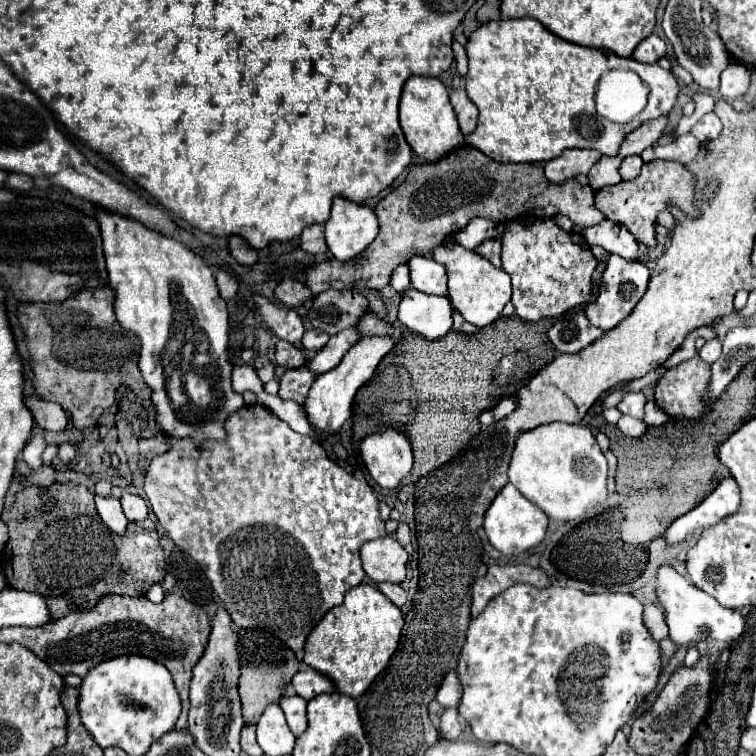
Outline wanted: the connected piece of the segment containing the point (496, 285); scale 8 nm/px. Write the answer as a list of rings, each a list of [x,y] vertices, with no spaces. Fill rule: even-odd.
[[[452,242],[440,244],[432,252],[432,258],[446,268],[448,298],[452,300],[452,306],[464,316],[466,322],[482,328],[502,316],[504,306],[510,302],[510,278],[502,268],[492,266],[480,254],[466,250],[458,244],[452,244]]]

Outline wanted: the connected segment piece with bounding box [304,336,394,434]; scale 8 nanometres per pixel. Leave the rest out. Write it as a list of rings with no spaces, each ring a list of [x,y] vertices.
[[[364,336],[360,338],[360,342],[352,346],[352,350],[344,354],[342,362],[334,370],[320,374],[304,402],[310,424],[326,434],[336,434],[342,428],[342,424],[352,416],[352,402],[356,392],[372,378],[378,362],[392,350],[392,346],[394,346],[392,336]]]

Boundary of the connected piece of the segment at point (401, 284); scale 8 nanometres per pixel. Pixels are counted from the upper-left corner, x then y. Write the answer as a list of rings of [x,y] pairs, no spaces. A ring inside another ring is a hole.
[[[408,262],[400,264],[394,274],[392,274],[392,280],[390,280],[390,286],[396,290],[396,292],[402,292],[410,286],[410,268],[408,268]]]

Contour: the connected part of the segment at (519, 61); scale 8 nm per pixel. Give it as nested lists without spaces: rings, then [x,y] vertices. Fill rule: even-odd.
[[[502,18],[480,26],[468,38],[466,52],[470,68],[466,92],[478,106],[480,118],[476,130],[464,140],[496,162],[548,162],[566,148],[592,148],[604,156],[616,156],[626,134],[646,120],[668,114],[680,92],[674,74],[658,64],[642,64],[608,50],[576,46],[532,18]],[[614,68],[636,72],[650,88],[646,108],[628,124],[610,122],[596,112],[596,84],[604,72]]]

